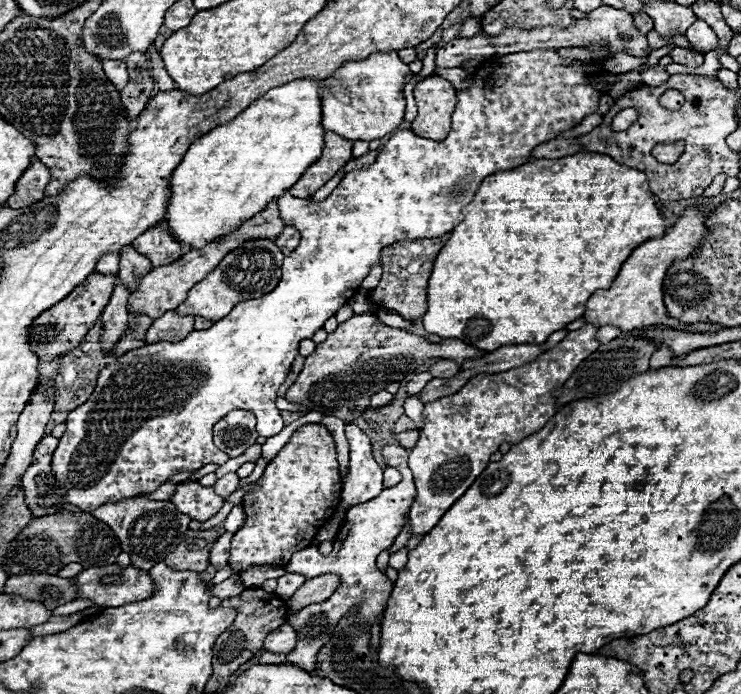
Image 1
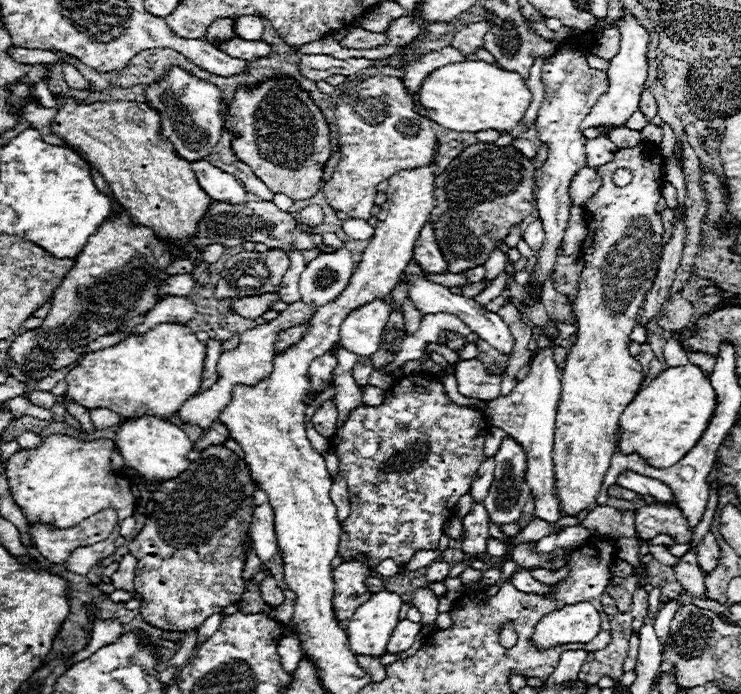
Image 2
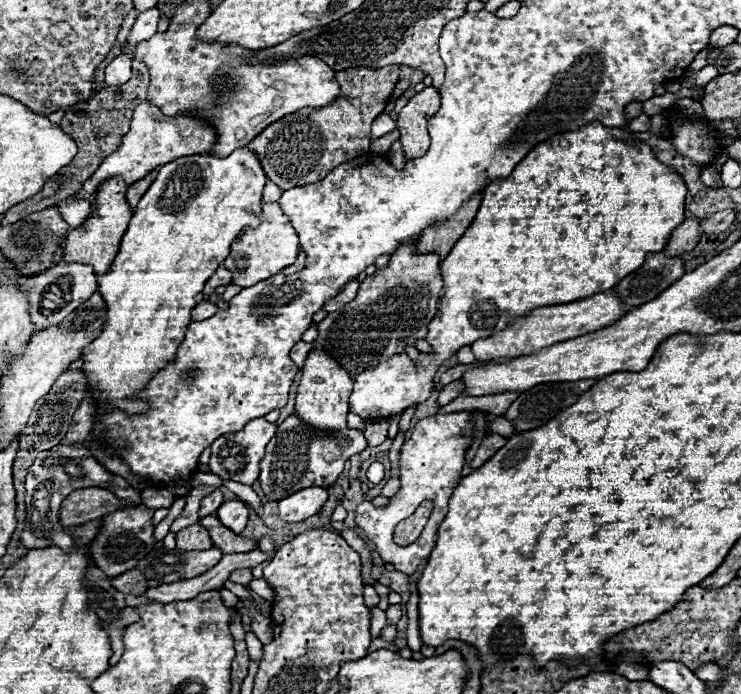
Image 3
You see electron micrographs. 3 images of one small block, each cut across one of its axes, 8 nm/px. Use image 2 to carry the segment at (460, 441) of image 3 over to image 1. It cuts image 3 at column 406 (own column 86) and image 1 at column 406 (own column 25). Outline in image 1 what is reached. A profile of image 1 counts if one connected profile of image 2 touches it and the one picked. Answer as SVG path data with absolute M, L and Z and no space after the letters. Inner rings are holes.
M386 446L382 450L386 464L396 468L402 474L402 480L396 486L382 490L374 500L368 500L366 504L356 504L354 508L350 508L346 512L346 520L344 520L338 536L334 538L332 558L322 556L316 546L310 546L302 552L296 552L290 560L290 564L286 564L286 572L304 574L306 578L314 578L320 574L338 574L340 576L340 586L328 600L304 606L298 612L288 612L286 624L290 624L298 634L294 650L286 656L286 660L292 666L298 666L306 672L316 670L316 656L318 656L322 644L326 644L326 640L330 640L330 636L334 632L332 626L338 626L338 622L342 618L346 618L352 610L356 610L356 618L362 620L366 632L370 632L374 620L382 614L386 600L392 592L392 582L386 578L384 572L380 572L376 568L376 556L394 544L396 536L400 534L400 530L404 526L404 516L408 514L408 510L416 498L412 472L408 468L408 454L410 452L402 446Z

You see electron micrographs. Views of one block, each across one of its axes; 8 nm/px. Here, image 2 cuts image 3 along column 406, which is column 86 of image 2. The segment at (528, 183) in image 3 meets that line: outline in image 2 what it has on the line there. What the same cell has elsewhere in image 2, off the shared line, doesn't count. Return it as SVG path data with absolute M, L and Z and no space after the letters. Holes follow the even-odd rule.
M158 324L156 328L152 328L144 334L132 334L128 338L124 338L116 346L92 352L90 360L82 362L82 366L76 366L76 368L72 368L72 372L68 372L66 394L88 410L108 408L108 410L120 414L122 418L124 416L138 416L140 412L170 416L190 396L194 396L198 392L204 356L206 356L206 344L200 342L188 326L184 326L184 324Z

